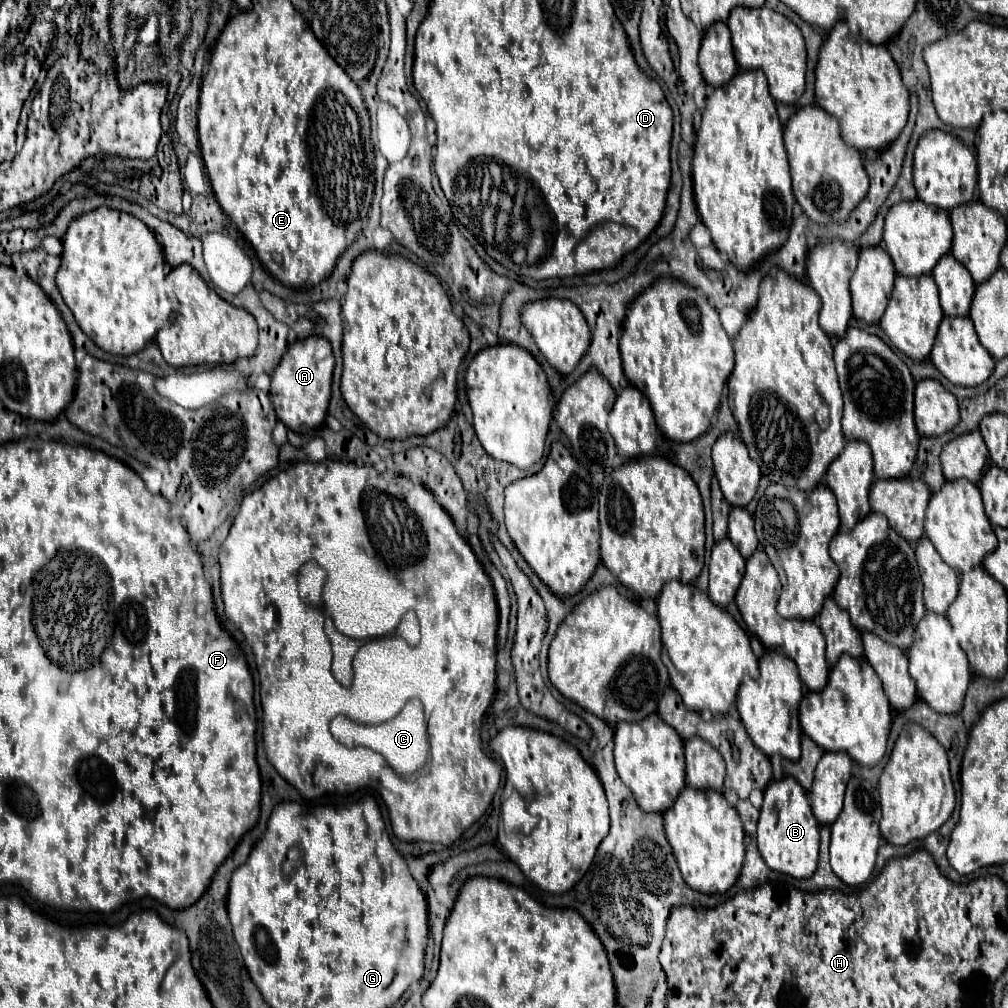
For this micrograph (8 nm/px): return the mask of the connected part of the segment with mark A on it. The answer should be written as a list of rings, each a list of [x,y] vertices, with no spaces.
[[[308,337],[304,341],[296,341],[290,345],[272,375],[270,397],[276,409],[278,419],[296,433],[306,433],[324,423],[328,403],[330,403],[330,387],[332,387],[332,371],[334,371],[334,355],[330,343],[324,337]]]

